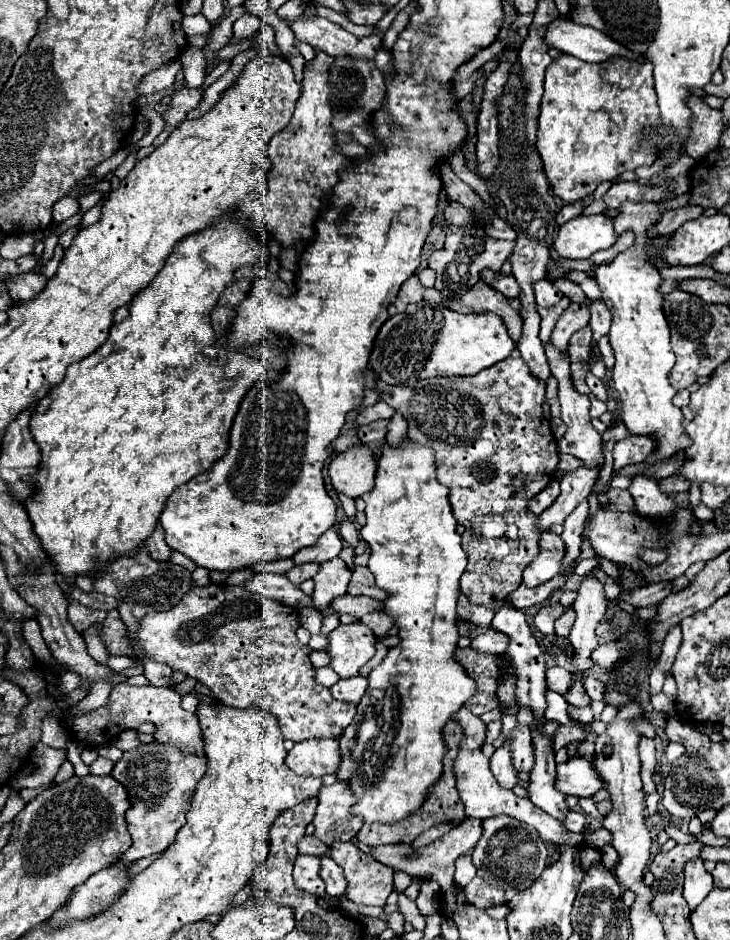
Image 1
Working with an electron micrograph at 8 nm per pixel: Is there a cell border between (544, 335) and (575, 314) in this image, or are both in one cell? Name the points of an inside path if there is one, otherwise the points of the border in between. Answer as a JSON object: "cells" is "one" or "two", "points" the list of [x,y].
{"cells":"two","points":[[550,342],[551,332],[554,330],[554,327],[556,326],[558,319],[562,316],[562,313],[571,304]]}

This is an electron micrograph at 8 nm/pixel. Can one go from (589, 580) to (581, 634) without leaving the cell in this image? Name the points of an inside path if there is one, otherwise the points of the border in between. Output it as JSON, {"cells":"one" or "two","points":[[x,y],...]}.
{"cells":"one","points":[[583,607]]}

